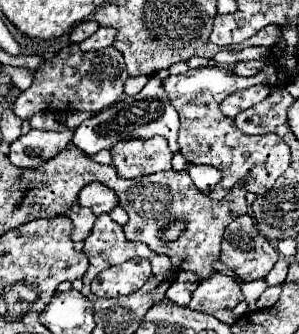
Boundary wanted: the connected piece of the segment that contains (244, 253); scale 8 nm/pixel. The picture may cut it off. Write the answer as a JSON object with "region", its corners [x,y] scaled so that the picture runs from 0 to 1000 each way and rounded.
{"region":[[[816,641],[783,653],[749,683],[736,784],[763,796],[803,838],[843,844],[856,832],[883,832],[930,778],[930,749],[883,713],[849,653]]]}

